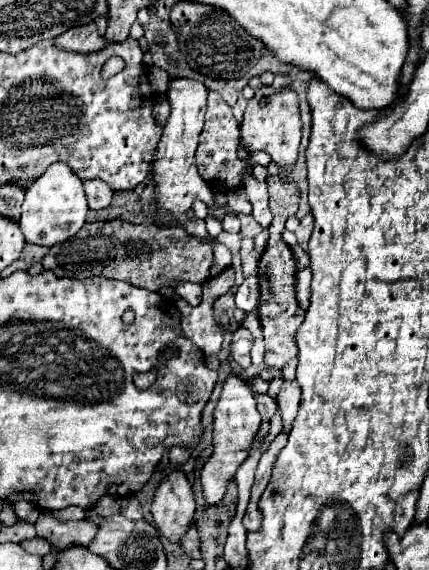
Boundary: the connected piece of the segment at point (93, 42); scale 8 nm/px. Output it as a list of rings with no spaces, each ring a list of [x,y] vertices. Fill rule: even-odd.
[[[94,22],[88,26],[76,26],[72,30],[66,30],[64,34],[54,38],[54,46],[70,52],[92,52],[108,46],[106,38],[98,34]]]

